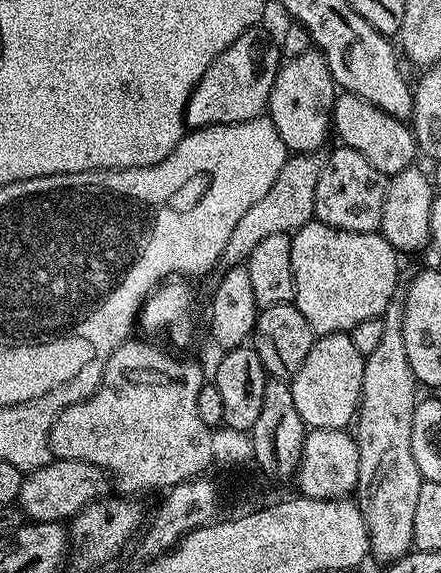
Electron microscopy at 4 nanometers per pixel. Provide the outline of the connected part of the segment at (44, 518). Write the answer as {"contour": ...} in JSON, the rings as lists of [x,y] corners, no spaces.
{"contour":[[[53,460],[48,466],[30,471],[21,484],[17,505],[31,522],[62,522],[80,514],[89,504],[108,497],[109,475],[100,466],[81,460]]]}

